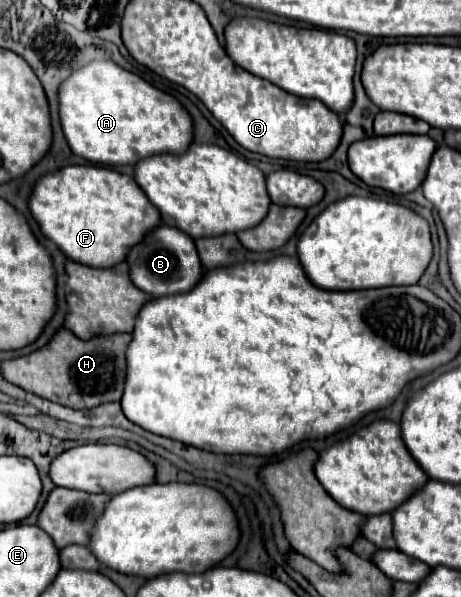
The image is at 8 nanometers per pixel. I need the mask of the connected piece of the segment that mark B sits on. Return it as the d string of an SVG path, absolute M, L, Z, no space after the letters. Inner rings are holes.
M160 226L158 230L152 230L144 238L144 242L136 244L128 254L128 264L132 282L152 298L188 292L200 282L204 274L204 268L200 266L200 258L196 254L194 240L178 228L170 226Z

